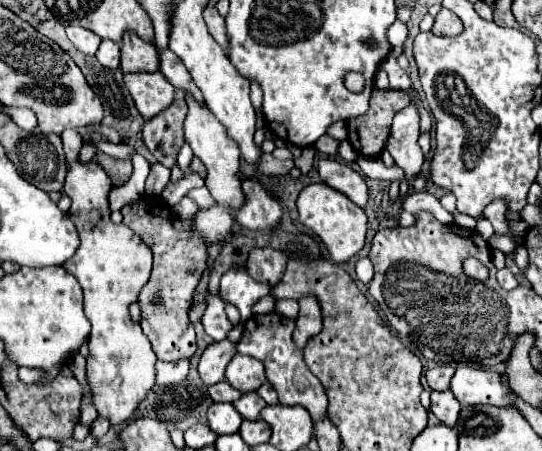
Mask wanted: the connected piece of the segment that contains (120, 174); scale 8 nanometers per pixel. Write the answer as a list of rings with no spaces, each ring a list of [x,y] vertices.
[[[98,153],[96,155],[98,163],[102,167],[106,167],[112,183],[118,187],[118,185],[124,185],[132,173],[132,161],[130,159],[116,159],[116,157],[108,157],[104,153]]]

